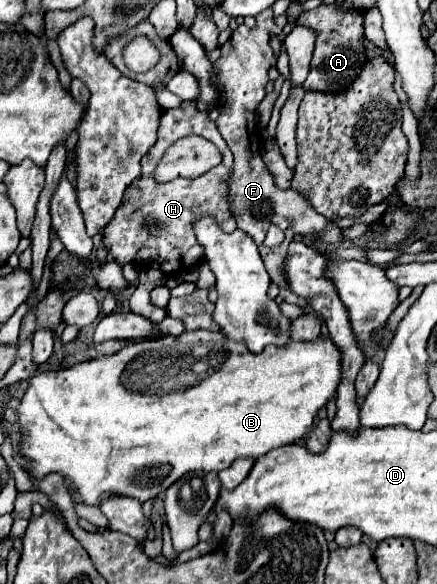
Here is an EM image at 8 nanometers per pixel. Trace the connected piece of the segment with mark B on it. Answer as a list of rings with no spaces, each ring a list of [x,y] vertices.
[[[184,331],[182,335],[174,337],[160,337],[154,341],[142,339],[128,347],[122,347],[114,355],[102,355],[92,361],[76,363],[68,369],[60,371],[42,371],[34,375],[28,381],[28,389],[18,405],[18,425],[20,425],[20,443],[18,443],[18,455],[28,459],[28,465],[24,467],[34,479],[44,479],[48,473],[58,473],[64,479],[72,483],[76,489],[76,503],[86,505],[100,505],[100,499],[104,493],[108,495],[126,495],[134,497],[138,501],[150,501],[156,497],[162,497],[164,491],[178,481],[188,471],[222,471],[232,465],[234,459],[240,457],[260,457],[272,449],[278,449],[282,445],[290,445],[298,439],[302,439],[314,423],[314,417],[322,405],[326,405],[332,397],[336,397],[336,387],[340,383],[340,351],[336,351],[336,345],[330,337],[316,339],[316,343],[296,343],[288,345],[284,351],[280,347],[266,347],[260,355],[252,355],[250,351],[244,351],[242,343],[232,343],[232,339],[224,339],[218,331]]]

